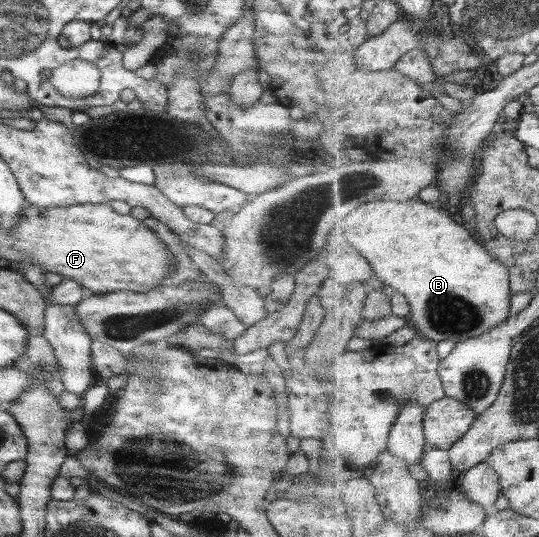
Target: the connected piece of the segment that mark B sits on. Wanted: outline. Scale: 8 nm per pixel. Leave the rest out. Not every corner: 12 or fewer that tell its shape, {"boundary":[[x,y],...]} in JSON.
{"boundary":[[418,198],[366,202],[341,240],[437,342],[510,317],[510,270]]}

